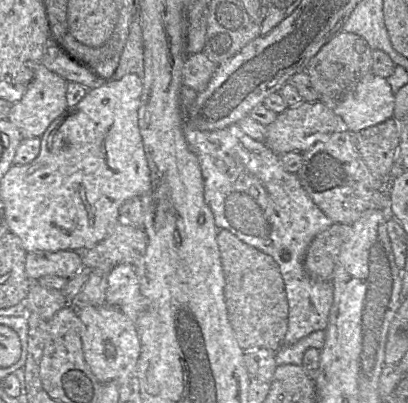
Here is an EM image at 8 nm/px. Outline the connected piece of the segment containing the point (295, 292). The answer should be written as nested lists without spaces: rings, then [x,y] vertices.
[[[181,86],[180,107],[184,120],[184,136],[190,150],[197,156],[204,181],[204,201],[213,213],[215,226],[218,230],[228,230],[242,242],[270,255],[279,265],[289,306],[288,329],[283,345],[292,345],[314,331],[325,330],[333,303],[333,285],[331,280],[310,278],[304,270],[303,261],[314,237],[334,222],[312,201],[297,175],[284,170],[280,155],[272,152],[264,142],[246,135],[238,124],[216,131],[195,129],[188,121],[188,115],[196,96],[194,89]]]

